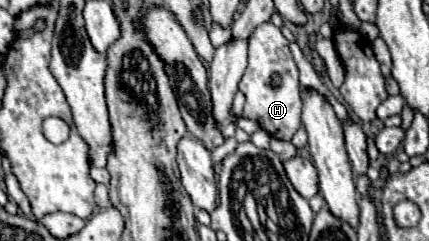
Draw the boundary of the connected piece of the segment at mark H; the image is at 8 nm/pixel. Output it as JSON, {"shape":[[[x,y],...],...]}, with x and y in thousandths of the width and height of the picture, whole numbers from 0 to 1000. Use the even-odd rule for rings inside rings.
{"shape":[[[611,95],[592,120],[592,137],[578,162],[578,278],[569,295],[569,320],[559,328],[555,369],[573,394],[569,427],[569,485],[592,494],[606,510],[606,527],[643,577],[676,585],[681,560],[699,527],[699,469],[704,469],[704,402],[699,402],[699,353],[695,353],[695,278],[676,228],[671,170],[653,137],[653,120],[634,95]],[[653,311],[653,353],[634,353],[634,320]]]}

